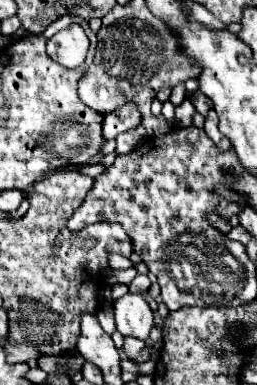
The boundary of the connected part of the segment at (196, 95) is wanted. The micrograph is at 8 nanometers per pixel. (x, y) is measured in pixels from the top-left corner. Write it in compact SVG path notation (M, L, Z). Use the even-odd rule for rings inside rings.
M193 92L191 94L191 102L193 102L193 106L197 108L197 112L201 114L201 116L205 116L207 114L207 110L209 110L209 98L205 96L205 94L201 94L201 92Z

